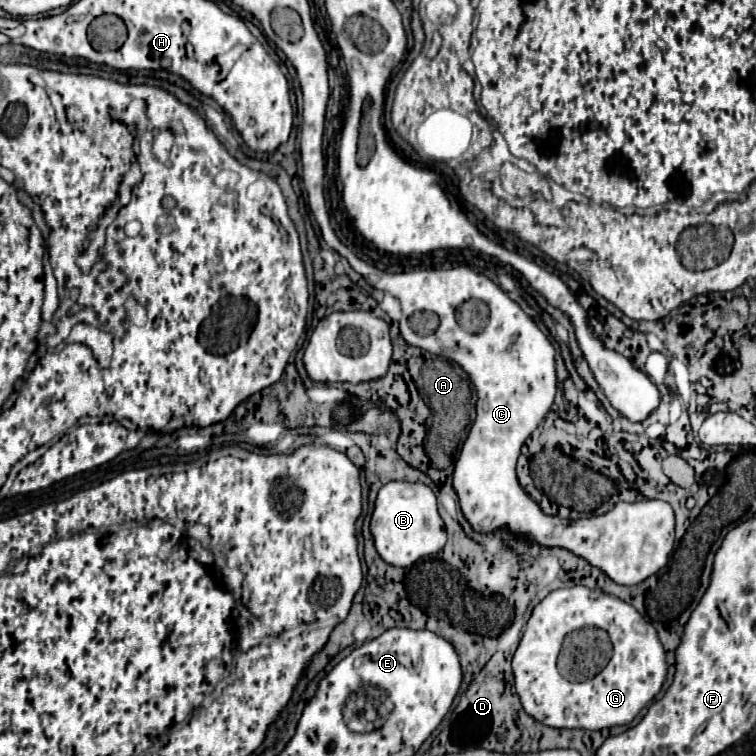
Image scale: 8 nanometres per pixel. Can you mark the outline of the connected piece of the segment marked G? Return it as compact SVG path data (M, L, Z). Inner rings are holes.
M569 587L555 589L533 609L513 655L513 675L521 705L535 721L555 729L599 731L631 723L651 703L667 677L667 661L655 627L633 605L601 589ZM579 627L605 629L613 643L613 655L599 675L585 683L571 683L559 677L555 657L563 637Z

